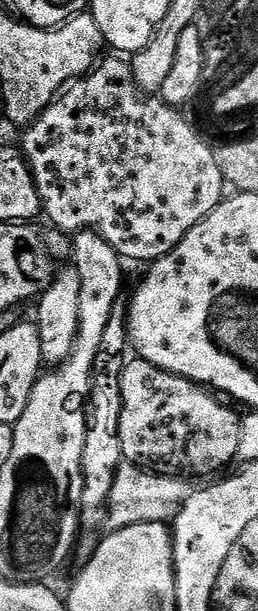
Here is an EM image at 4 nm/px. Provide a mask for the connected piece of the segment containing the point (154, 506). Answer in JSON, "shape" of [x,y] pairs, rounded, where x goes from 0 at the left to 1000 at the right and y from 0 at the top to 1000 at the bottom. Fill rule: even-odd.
{"shape":[[[477,756],[450,769],[450,786],[411,823],[407,843],[415,841],[419,858],[411,863],[442,867],[547,854],[643,853],[740,813],[748,804],[740,792],[736,784],[705,779],[620,776],[597,769],[547,766],[531,759]]]}

